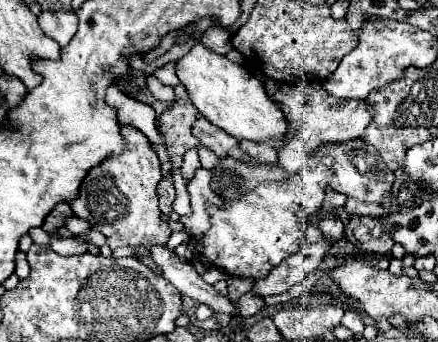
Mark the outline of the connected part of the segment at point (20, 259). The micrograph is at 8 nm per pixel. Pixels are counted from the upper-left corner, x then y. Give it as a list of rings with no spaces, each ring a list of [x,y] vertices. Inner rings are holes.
[[[18,251],[18,253],[16,253],[16,275],[18,275],[20,279],[26,279],[28,273],[30,273],[30,267],[28,267],[28,261],[26,261],[26,253]]]

